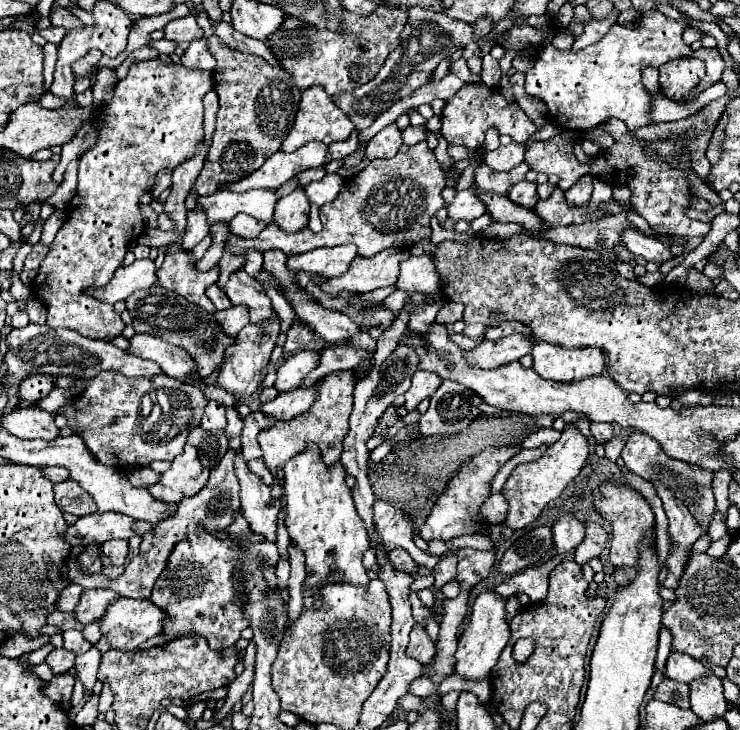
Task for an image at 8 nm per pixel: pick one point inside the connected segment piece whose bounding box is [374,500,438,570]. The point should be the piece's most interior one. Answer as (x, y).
(393, 524)

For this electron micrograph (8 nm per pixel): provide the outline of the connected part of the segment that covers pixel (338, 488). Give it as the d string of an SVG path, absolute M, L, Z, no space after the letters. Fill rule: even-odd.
M306 444L300 454L284 464L284 474L286 526L292 542L306 554L306 586L320 580L342 580L356 586L368 584L370 578L362 566L362 552L370 548L370 538L354 508L352 490L346 486L348 472L344 466L340 462L336 466L326 466L320 448L316 444Z

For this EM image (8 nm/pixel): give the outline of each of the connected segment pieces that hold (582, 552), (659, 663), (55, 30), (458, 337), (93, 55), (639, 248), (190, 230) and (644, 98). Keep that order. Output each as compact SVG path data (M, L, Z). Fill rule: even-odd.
M588 522L588 524L586 524L586 538L584 538L584 542L576 548L574 560L576 560L580 566L584 566L588 560L600 556L600 552L602 552L604 546L606 546L606 542L608 542L606 530L602 530L600 524Z
M662 627L661 632L659 633L659 641L657 648L657 657L655 660L655 670L662 672L664 678L664 670L666 660L671 652L671 643L672 643L672 635L668 629Z
M48 26L48 28L44 28L44 30L40 30L40 34L46 38L46 42L52 42L52 44L58 44L62 38L64 38L64 34L66 34L66 30L64 28L58 28L58 26Z
M450 324L446 326L446 330L448 330L450 338L452 338L460 348L464 348L464 350L472 350L472 348L478 344L476 340L472 340L472 338L468 338L468 336L464 336L464 334L456 334L456 332L452 330L452 326L450 326Z
M88 50L86 56L82 56L80 60L76 60L72 64L72 72L74 74L80 74L80 76L88 76L88 72L92 70L92 66L96 66L96 62L102 58L102 52L96 52L96 50Z
M626 230L626 232L622 234L622 240L624 240L624 246L628 246L628 250L630 250L634 256L642 256L642 258L648 260L648 262L664 264L664 262L670 262L670 260L674 258L670 246L662 244L662 242L656 240L656 238L644 236L644 234L638 232L638 230Z
M200 208L188 212L188 224L186 224L186 236L182 240L182 248L186 252L192 252L192 248L206 236L210 234L210 228L208 224L204 224L204 214L200 212Z
M648 10L642 14L642 20L634 28L626 28L614 24L602 40L582 50L556 50L550 42L554 30L542 26L540 30L548 34L542 42L538 56L532 62L532 68L526 72L526 94L540 98L548 106L548 114L552 122L564 130L572 132L588 132L594 126L608 122L610 118L622 120L628 130L636 130L652 124L650 106L652 94L642 84L642 70L646 66L660 68L668 60L682 56L696 56L706 62L706 78L698 84L684 100L694 100L700 92L720 80L720 66L724 66L722 56L716 50L700 48L690 50L690 46L682 40L682 32L688 28L682 20L670 20L658 10Z

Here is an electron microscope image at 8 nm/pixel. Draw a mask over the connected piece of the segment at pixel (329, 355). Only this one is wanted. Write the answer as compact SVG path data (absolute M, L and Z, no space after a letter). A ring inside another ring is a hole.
M328 346L324 352L322 352L322 358L320 358L320 366L316 370L308 373L301 382L301 387L310 387L316 380L326 376L328 372L334 372L334 370L344 370L344 368L358 368L360 362L364 362L368 354L362 350L362 348L340 348L340 346Z

